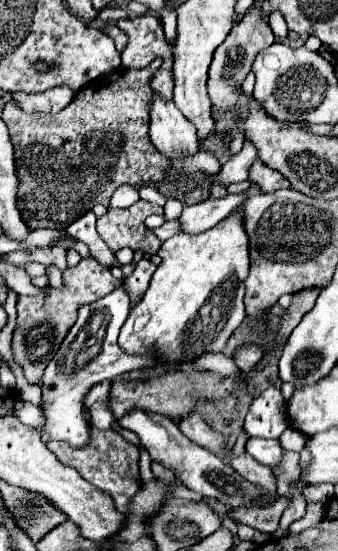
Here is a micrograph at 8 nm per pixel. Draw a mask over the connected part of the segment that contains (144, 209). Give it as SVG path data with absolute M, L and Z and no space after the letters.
M139 200L131 208L107 208L97 220L97 232L113 252L127 246L143 254L157 254L161 240L145 226L145 218L151 214L163 214L163 206Z

